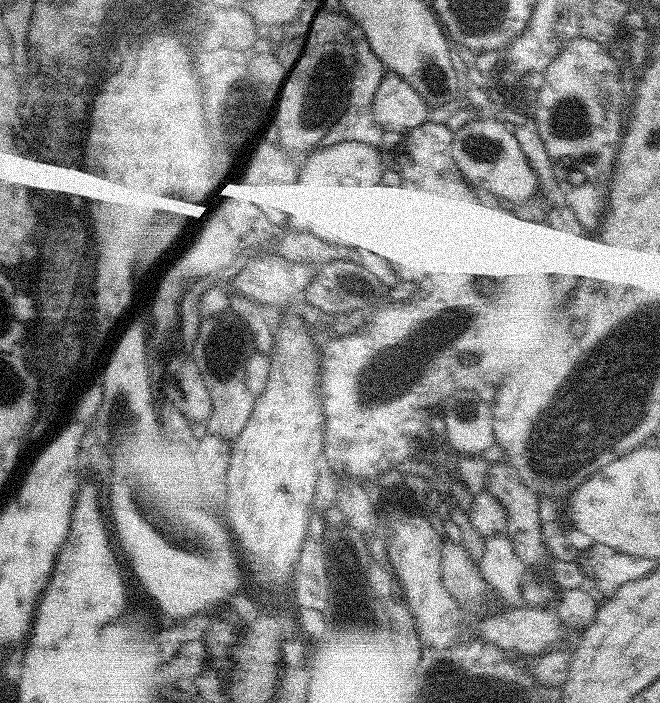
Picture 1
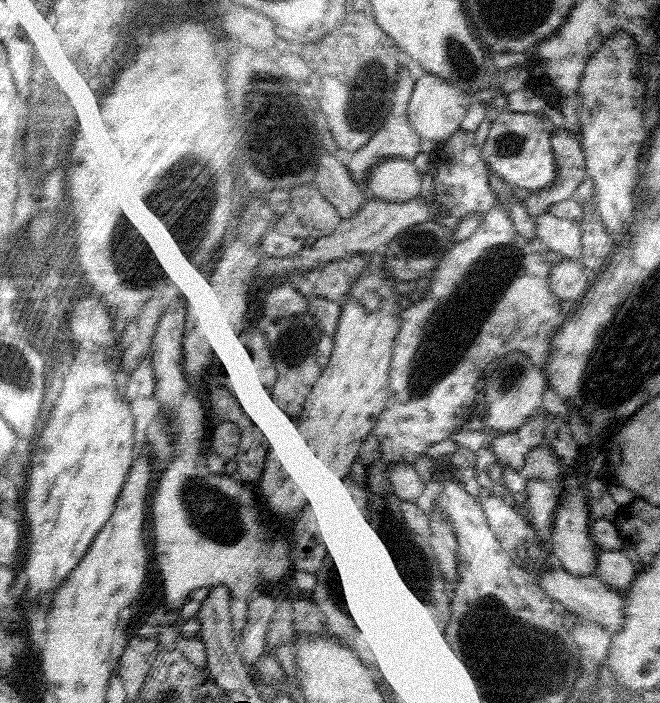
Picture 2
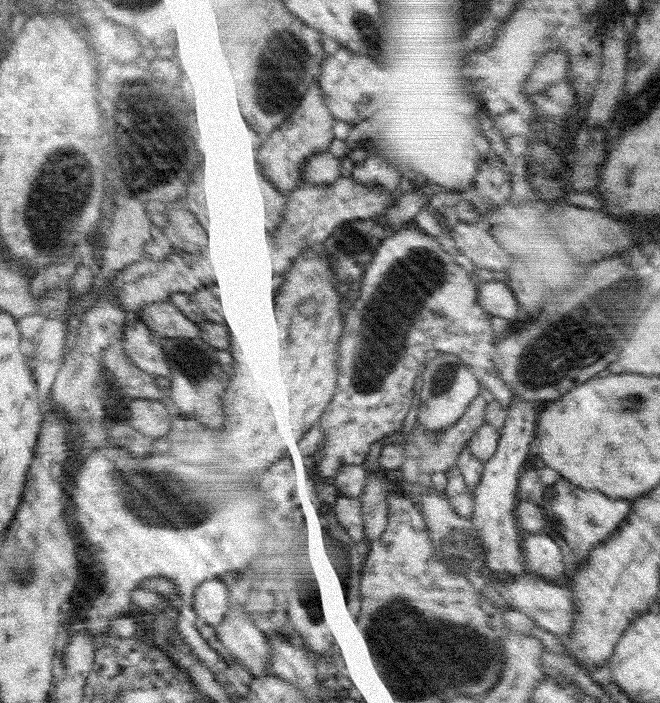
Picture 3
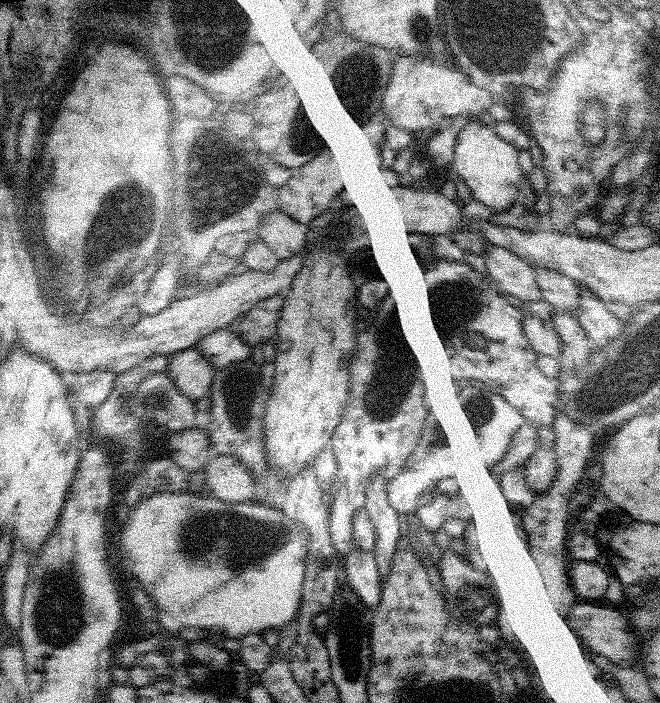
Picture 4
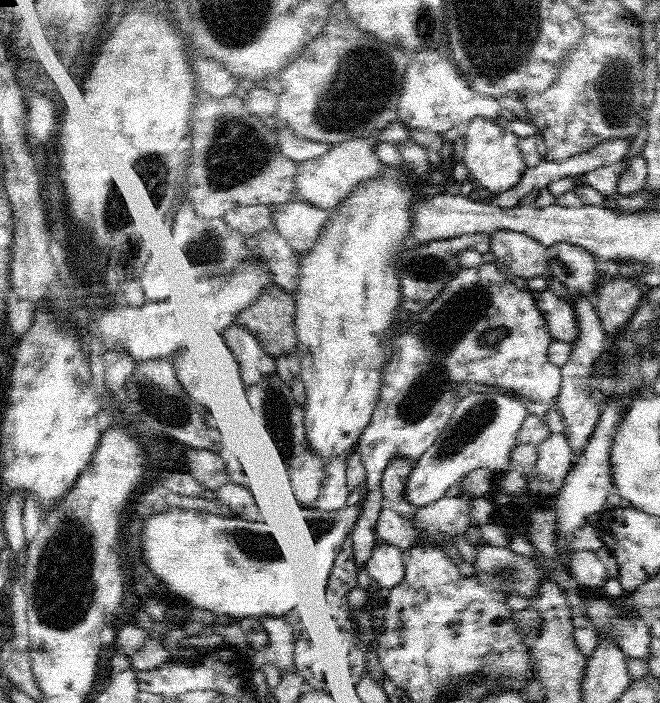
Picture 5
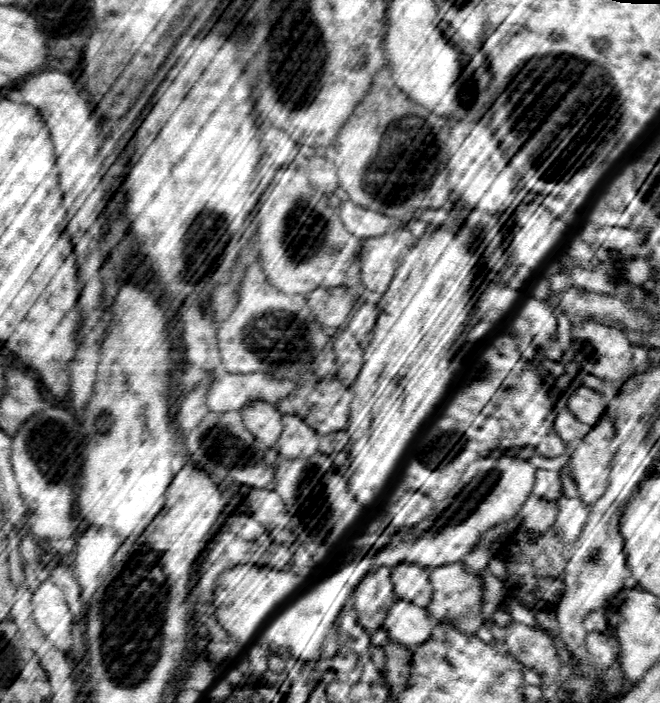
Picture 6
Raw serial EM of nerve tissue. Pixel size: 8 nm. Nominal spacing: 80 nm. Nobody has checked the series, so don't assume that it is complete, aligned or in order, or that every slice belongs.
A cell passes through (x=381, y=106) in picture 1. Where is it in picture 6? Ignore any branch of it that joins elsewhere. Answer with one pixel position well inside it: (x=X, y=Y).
(x=480, y=175)

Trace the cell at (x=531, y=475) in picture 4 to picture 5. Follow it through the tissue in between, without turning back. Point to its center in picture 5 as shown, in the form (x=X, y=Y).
(x=556, y=459)

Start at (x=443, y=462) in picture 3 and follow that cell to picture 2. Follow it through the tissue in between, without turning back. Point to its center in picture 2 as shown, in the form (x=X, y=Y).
(x=511, y=448)

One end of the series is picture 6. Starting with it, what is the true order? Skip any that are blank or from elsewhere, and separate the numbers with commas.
6, 5, 4, 3, 2, 1

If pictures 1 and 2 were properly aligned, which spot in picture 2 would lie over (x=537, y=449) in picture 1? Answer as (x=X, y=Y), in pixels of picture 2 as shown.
(x=582, y=397)

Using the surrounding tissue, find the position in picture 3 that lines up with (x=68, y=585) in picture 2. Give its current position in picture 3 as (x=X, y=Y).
(x=0, y=581)

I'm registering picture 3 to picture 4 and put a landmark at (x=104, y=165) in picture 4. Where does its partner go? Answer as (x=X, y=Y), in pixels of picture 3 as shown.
(x=41, y=123)

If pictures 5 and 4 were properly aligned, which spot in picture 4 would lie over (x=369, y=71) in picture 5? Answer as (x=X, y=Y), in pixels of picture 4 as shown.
(x=360, y=67)

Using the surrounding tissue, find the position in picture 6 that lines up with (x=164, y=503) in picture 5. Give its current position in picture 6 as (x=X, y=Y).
(x=224, y=551)

